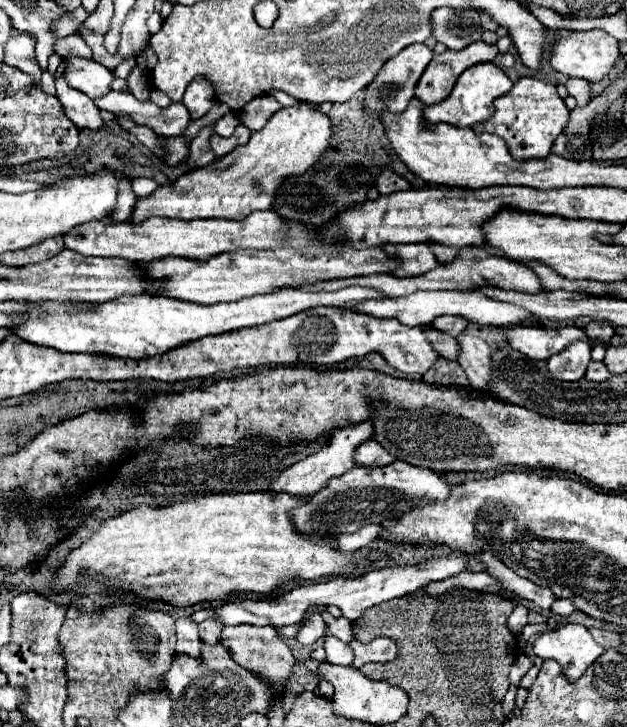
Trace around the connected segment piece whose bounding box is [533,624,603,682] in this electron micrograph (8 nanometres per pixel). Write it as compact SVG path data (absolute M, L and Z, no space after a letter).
M563 624L551 632L537 636L533 652L539 658L553 658L561 664L563 674L575 682L595 662L603 648L593 640L591 632L581 624Z

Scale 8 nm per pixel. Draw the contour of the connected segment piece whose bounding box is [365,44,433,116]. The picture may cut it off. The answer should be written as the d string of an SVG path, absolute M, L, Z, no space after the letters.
M413 44L413 46L407 46L405 50L401 50L397 56L393 56L389 62L385 62L385 66L379 70L375 80L365 90L365 108L369 112L375 112L375 116L381 116L383 110L403 112L407 108L409 100L415 96L413 94L415 84L421 78L427 64L431 62L431 58L433 58L433 52L425 44Z

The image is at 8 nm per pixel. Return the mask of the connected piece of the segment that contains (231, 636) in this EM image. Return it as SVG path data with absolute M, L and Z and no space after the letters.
M249 624L225 626L223 634L221 634L221 644L231 652L233 660L237 664L241 664L241 666L245 666L245 668L269 678L269 680L285 682L297 662L273 626L249 626Z

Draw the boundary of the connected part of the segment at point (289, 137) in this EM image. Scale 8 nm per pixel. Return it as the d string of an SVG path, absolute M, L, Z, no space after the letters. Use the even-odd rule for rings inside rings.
M297 102L293 108L281 108L277 110L265 124L265 128L251 134L251 140L245 146L235 148L223 158L215 158L211 164L191 170L177 178L173 184L159 186L153 194L137 198L129 222L145 222L145 218L159 216L159 218L177 218L177 220L197 220L197 218L229 218L229 220L241 220L247 218L255 210L269 210L271 200L281 186L281 182L289 176L301 176L305 174L329 148L331 138L331 120L327 114L319 110L319 104L309 102ZM253 182L259 182L263 190L255 188Z

